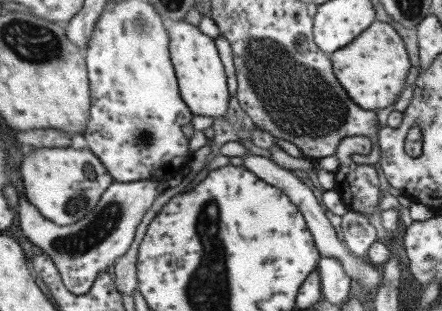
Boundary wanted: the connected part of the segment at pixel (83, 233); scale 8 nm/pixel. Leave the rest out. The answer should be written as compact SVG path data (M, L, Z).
M144 179L136 182L112 183L101 195L96 207L85 219L72 225L57 225L45 219L37 207L33 207L23 195L19 201L19 224L24 236L37 249L56 260L64 285L77 295L85 295L95 282L96 276L113 266L135 240L136 228L158 196L157 180Z

